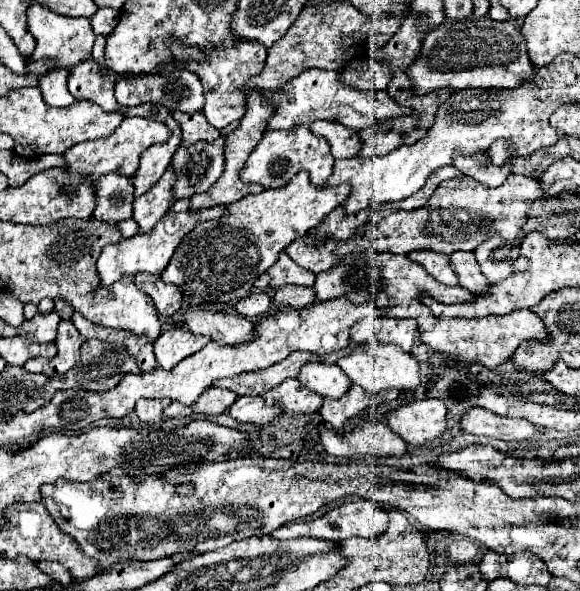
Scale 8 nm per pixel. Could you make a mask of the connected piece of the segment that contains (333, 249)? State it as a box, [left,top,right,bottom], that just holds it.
[284,174,542,274]

